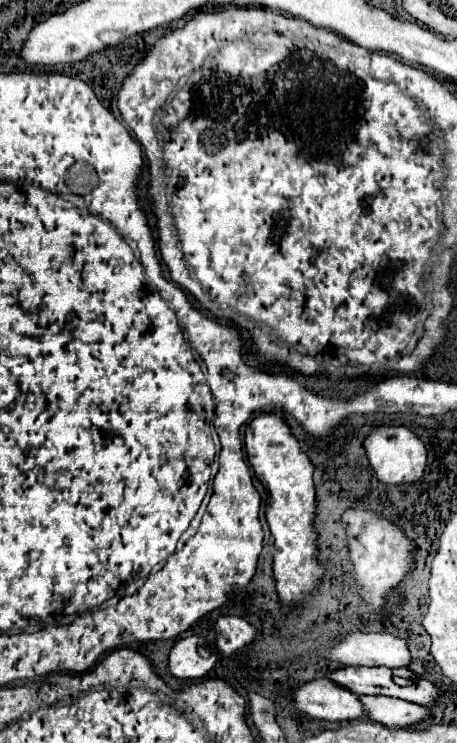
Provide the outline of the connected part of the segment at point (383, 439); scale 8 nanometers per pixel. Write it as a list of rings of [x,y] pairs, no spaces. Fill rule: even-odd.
[[[378,427],[366,437],[364,447],[378,481],[386,485],[404,485],[422,481],[428,465],[428,453],[424,443],[408,427]]]

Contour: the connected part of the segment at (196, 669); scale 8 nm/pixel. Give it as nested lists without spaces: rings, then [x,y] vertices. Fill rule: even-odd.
[[[190,635],[190,637],[184,637],[184,639],[180,639],[180,641],[176,641],[174,643],[174,647],[172,647],[172,651],[170,651],[170,659],[168,659],[168,669],[170,669],[170,673],[174,675],[174,677],[178,677],[178,679],[202,679],[208,671],[212,671],[214,669],[214,665],[216,665],[216,661],[218,661],[218,649],[212,649],[206,657],[200,653],[200,645],[204,643],[204,637],[202,635]]]

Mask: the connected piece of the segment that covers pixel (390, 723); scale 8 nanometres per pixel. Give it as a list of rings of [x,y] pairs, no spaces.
[[[364,695],[360,697],[360,701],[366,707],[366,715],[386,727],[412,727],[430,717],[430,711],[426,707],[420,707],[404,699]]]

